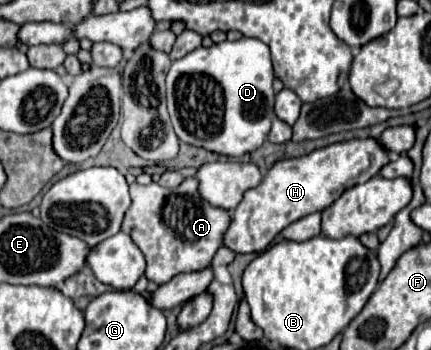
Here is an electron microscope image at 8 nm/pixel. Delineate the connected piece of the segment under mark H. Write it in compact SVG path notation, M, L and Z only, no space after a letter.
M353 138L353 140L347 140L347 142L335 142L335 144L329 144L325 148L313 150L313 152L309 152L305 156L275 162L273 168L263 176L261 184L245 192L241 204L235 208L235 216L233 216L233 222L231 222L229 230L225 232L223 244L229 246L233 252L241 252L241 254L263 252L271 244L271 240L285 226L289 226L291 222L299 220L301 216L307 216L309 212L321 212L321 210L325 210L347 188L363 184L369 178L373 178L387 162L389 162L389 152L383 148L383 144L377 138Z

